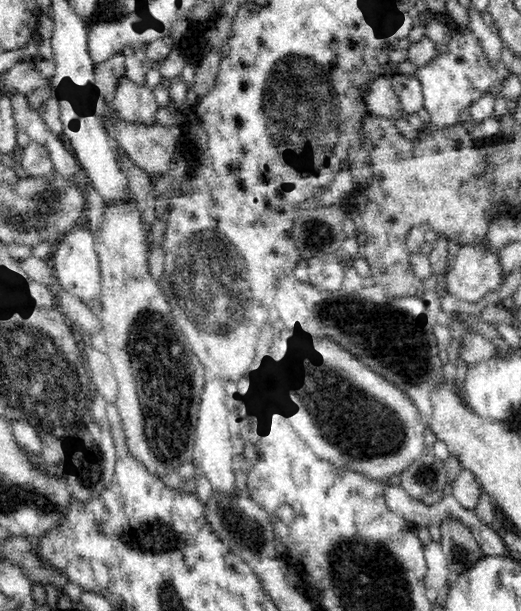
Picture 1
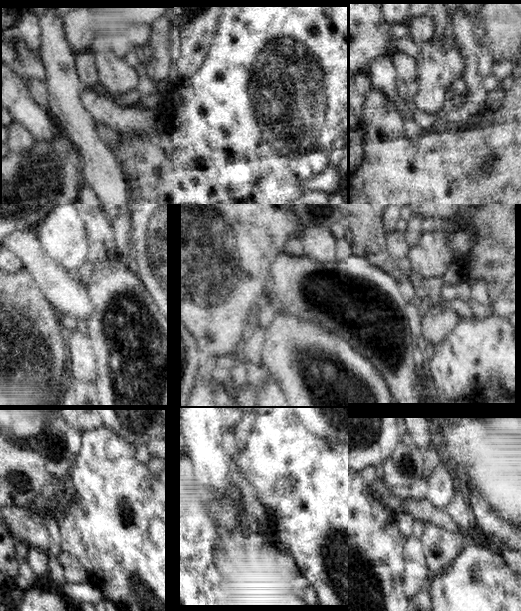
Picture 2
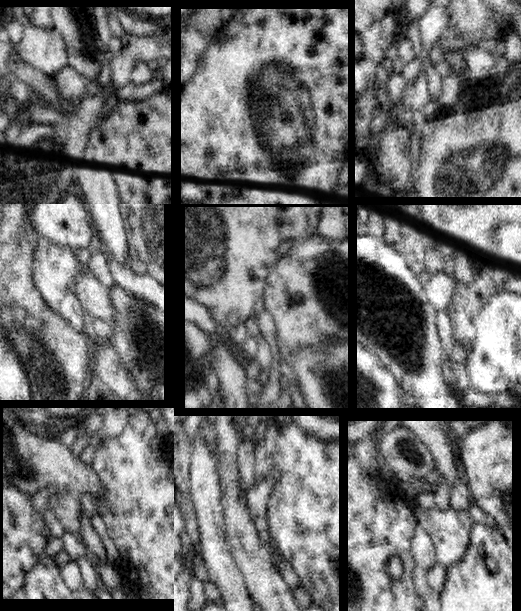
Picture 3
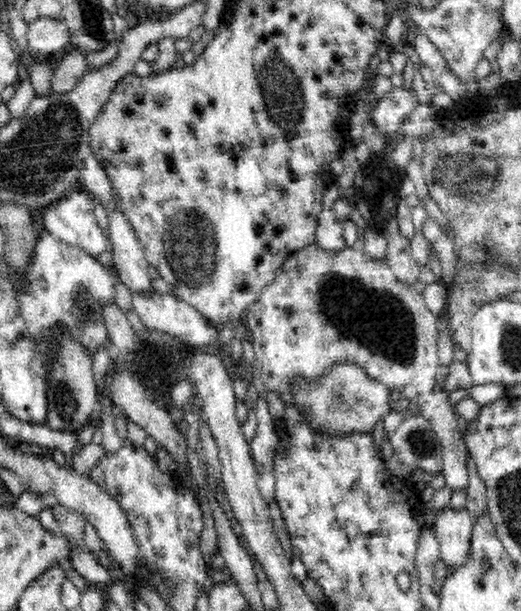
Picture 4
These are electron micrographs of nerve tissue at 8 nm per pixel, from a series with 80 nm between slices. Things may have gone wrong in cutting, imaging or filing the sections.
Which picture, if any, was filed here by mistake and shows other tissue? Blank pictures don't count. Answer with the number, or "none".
none

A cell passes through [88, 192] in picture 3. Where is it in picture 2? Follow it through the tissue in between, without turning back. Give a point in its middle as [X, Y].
[102, 169]

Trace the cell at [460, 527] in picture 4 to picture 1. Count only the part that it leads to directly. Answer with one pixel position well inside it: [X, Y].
[462, 550]

